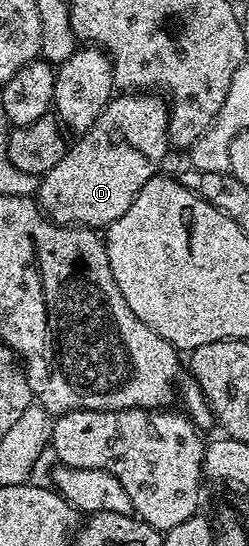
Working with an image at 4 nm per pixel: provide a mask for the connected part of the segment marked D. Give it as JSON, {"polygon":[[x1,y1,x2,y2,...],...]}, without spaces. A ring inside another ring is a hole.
{"polygon":[[127,91,116,96,105,107,105,111,70,146,66,155,53,167,53,171,44,173,39,182,37,200,39,208,60,227,86,227,96,231,113,224,137,199,141,187,149,183,151,177,160,172,159,164,167,157,169,138,167,119,169,105,162,96,151,91]]}

